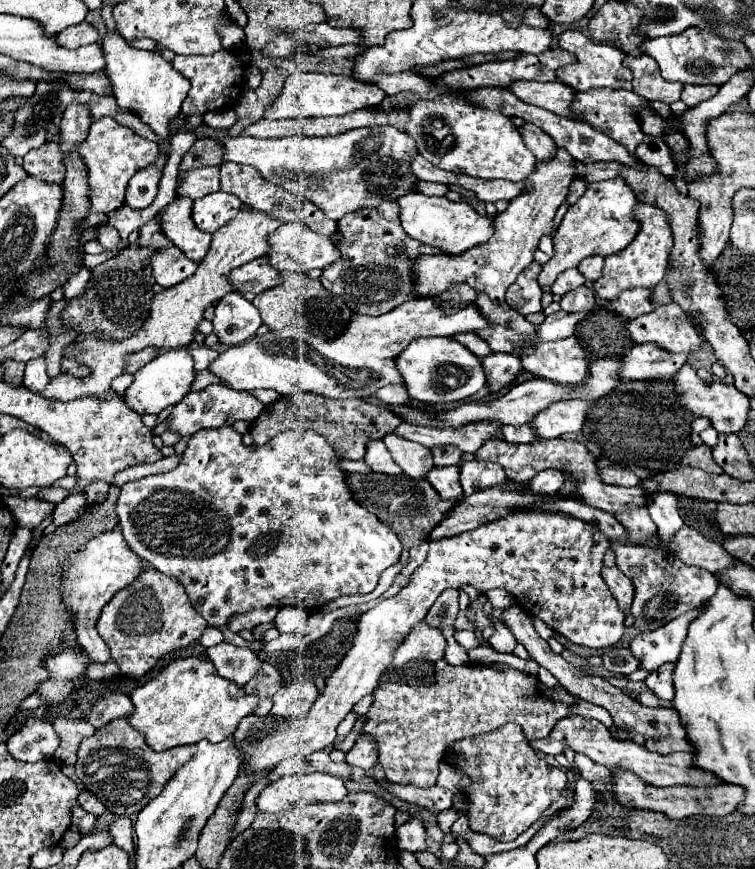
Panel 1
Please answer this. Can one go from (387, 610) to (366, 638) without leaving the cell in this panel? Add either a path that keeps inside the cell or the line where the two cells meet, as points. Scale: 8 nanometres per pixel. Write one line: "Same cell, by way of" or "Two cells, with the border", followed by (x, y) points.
Same cell, by way of (372, 632)

